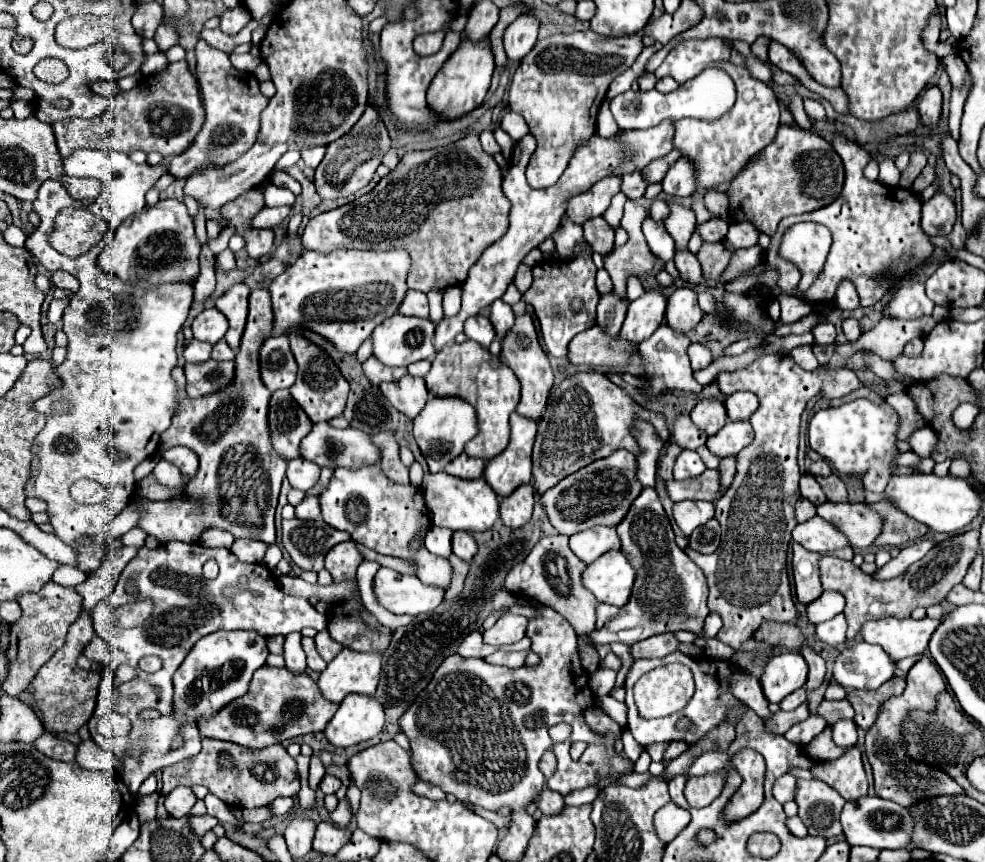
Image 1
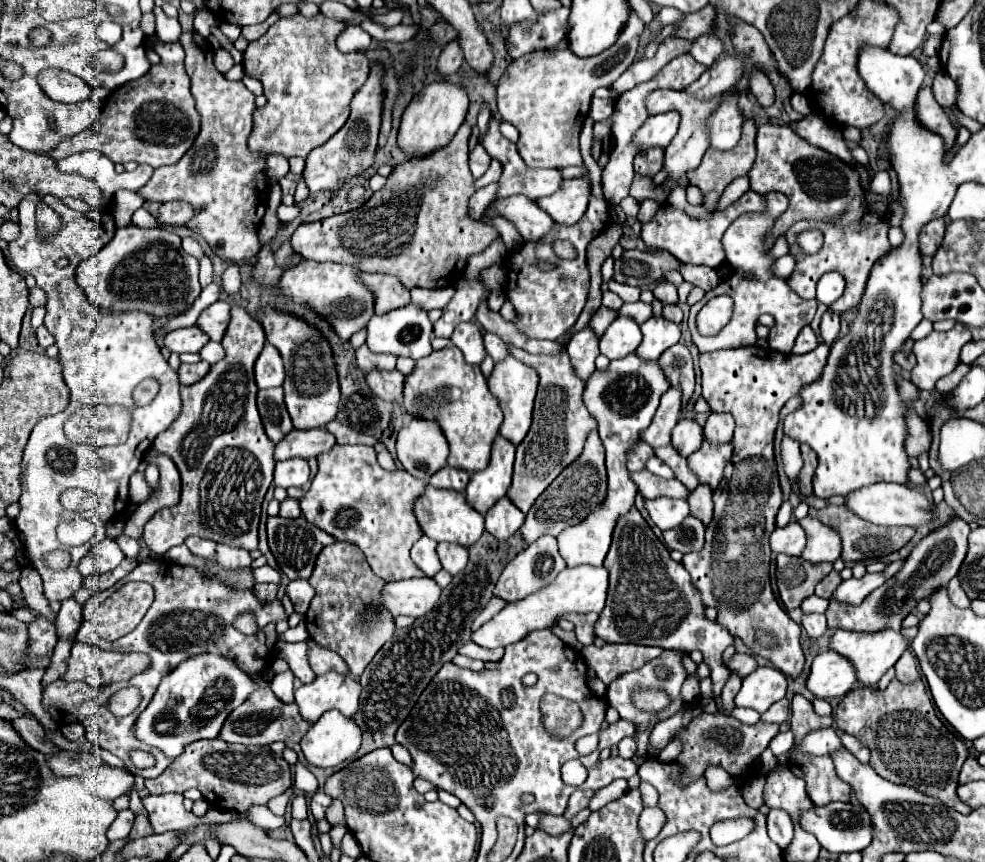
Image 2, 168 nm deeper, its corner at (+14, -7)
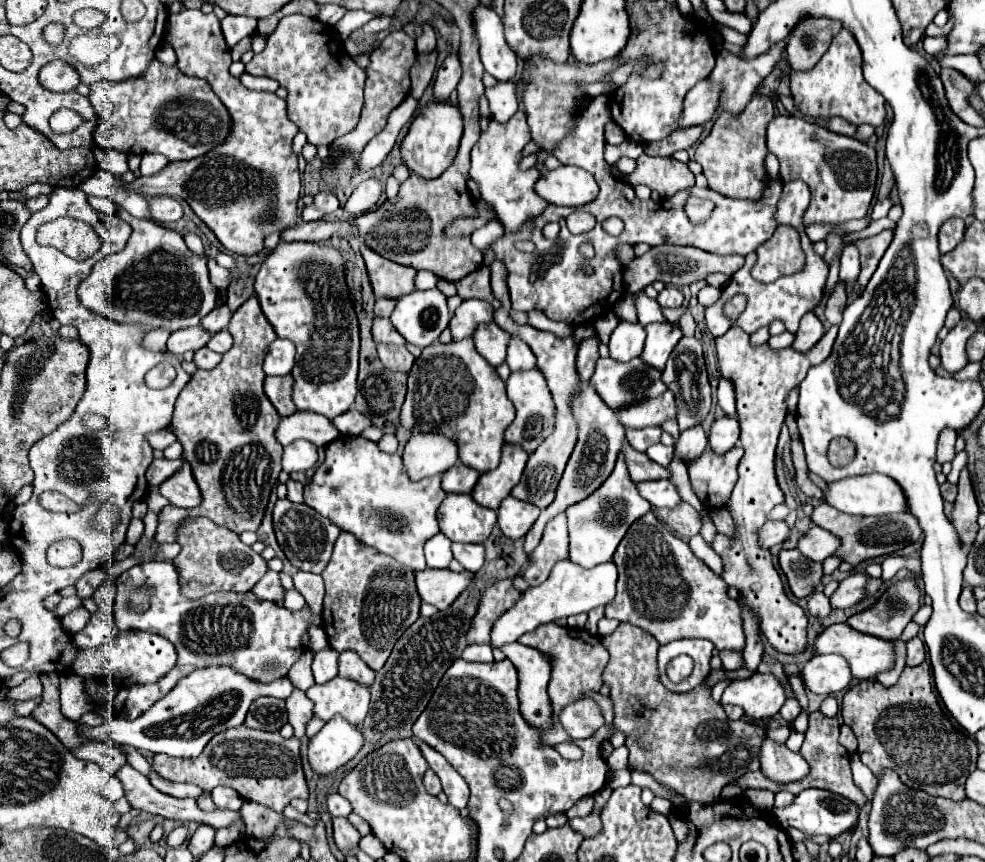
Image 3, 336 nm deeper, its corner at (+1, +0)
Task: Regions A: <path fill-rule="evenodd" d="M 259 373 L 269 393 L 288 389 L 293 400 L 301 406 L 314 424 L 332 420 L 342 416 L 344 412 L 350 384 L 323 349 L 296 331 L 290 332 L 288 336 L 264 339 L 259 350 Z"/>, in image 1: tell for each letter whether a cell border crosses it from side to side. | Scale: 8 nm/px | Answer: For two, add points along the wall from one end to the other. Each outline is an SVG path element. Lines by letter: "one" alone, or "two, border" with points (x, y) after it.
A: two, border (288, 336), (289, 348), (297, 366), (294, 382), (288, 389)

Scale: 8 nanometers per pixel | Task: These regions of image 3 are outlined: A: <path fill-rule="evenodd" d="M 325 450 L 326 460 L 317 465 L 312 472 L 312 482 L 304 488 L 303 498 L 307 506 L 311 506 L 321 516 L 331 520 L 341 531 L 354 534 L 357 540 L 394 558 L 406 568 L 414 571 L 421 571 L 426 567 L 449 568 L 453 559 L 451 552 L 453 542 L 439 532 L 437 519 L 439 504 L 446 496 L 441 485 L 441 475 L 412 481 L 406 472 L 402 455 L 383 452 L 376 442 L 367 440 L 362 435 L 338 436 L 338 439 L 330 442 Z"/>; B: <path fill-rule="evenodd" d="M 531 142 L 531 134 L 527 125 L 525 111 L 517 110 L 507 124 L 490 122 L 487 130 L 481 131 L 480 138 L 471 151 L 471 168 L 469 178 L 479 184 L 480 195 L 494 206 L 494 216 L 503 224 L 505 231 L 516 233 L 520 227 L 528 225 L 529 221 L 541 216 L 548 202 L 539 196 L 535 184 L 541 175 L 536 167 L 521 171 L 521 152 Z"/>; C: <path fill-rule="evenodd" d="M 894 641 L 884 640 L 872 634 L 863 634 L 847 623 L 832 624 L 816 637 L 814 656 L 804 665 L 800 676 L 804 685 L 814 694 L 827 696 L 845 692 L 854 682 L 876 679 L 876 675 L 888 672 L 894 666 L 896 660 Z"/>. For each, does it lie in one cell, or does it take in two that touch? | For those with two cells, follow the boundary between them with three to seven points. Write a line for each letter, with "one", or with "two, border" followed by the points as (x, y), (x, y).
A: two, border (438, 530), (422, 546), (427, 566)
B: one
C: two, border (814, 655), (839, 653), (847, 662), (851, 675), (856, 680)

